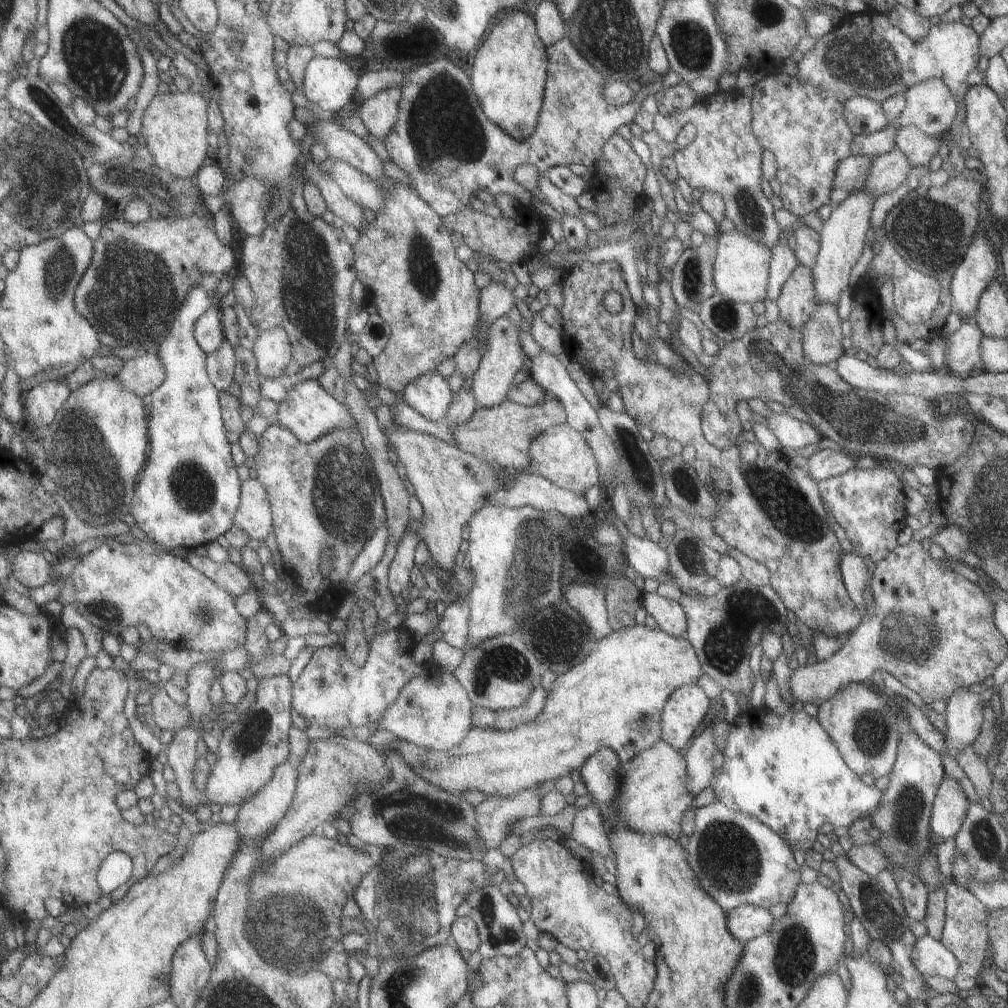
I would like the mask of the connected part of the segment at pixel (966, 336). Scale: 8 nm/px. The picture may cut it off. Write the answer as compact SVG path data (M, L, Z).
M972 319L963 321L950 338L950 350L945 360L950 364L950 374L965 377L983 370L980 343L985 334Z

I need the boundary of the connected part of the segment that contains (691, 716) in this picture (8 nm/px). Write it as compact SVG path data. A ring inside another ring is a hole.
M696 683L678 687L660 713L661 739L673 749L684 751L696 729L700 729L710 704L710 698Z

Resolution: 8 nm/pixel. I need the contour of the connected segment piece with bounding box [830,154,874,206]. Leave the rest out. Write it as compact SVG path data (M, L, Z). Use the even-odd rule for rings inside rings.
M851 154L838 163L831 192L830 204L832 206L839 205L853 192L863 190L873 158Z

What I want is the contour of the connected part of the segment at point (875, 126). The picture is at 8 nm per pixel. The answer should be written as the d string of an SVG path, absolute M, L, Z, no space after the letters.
M850 97L843 103L845 121L855 135L873 133L889 124L882 105L866 97Z

